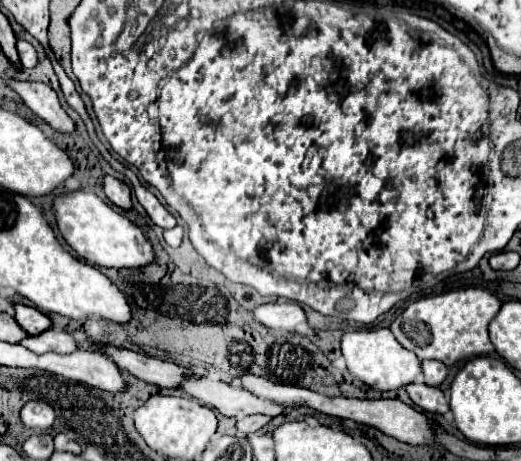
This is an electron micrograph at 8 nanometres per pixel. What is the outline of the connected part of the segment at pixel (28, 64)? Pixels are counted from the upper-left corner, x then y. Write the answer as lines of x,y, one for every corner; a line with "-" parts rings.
18,41
18,55
20,55
20,61
22,61
22,65
26,67
26,69
32,69
32,67
36,67
36,63
38,63
38,55
36,55
36,49
28,43
28,41

